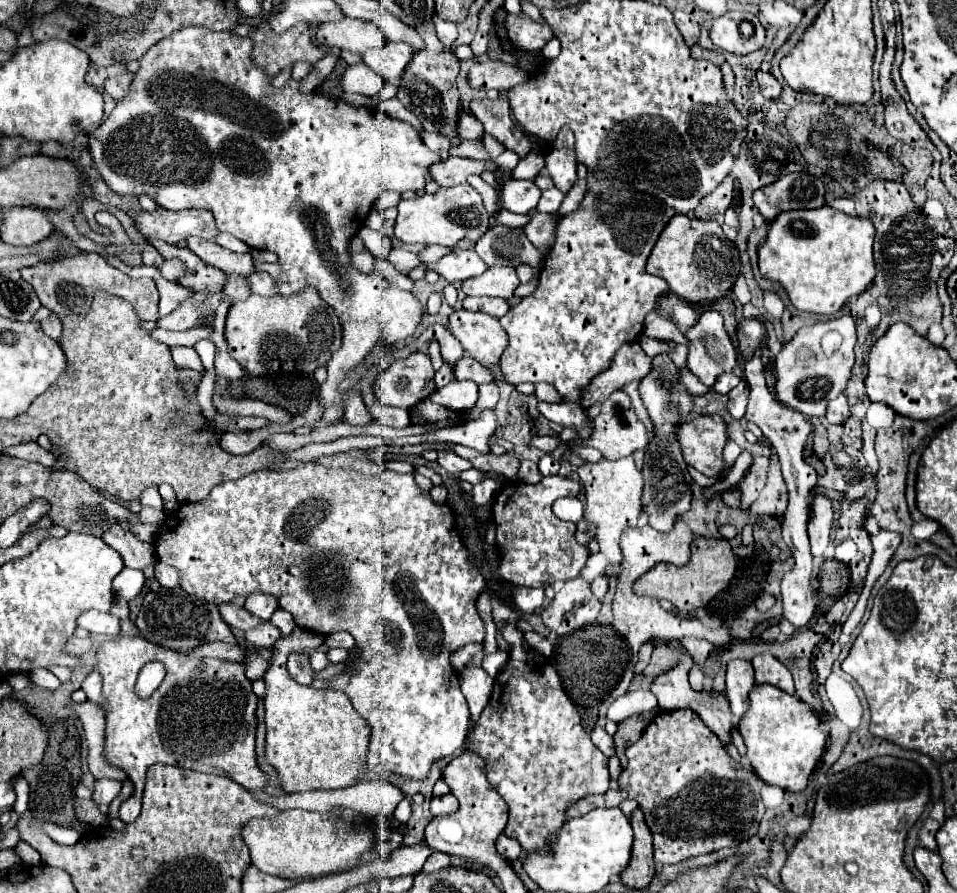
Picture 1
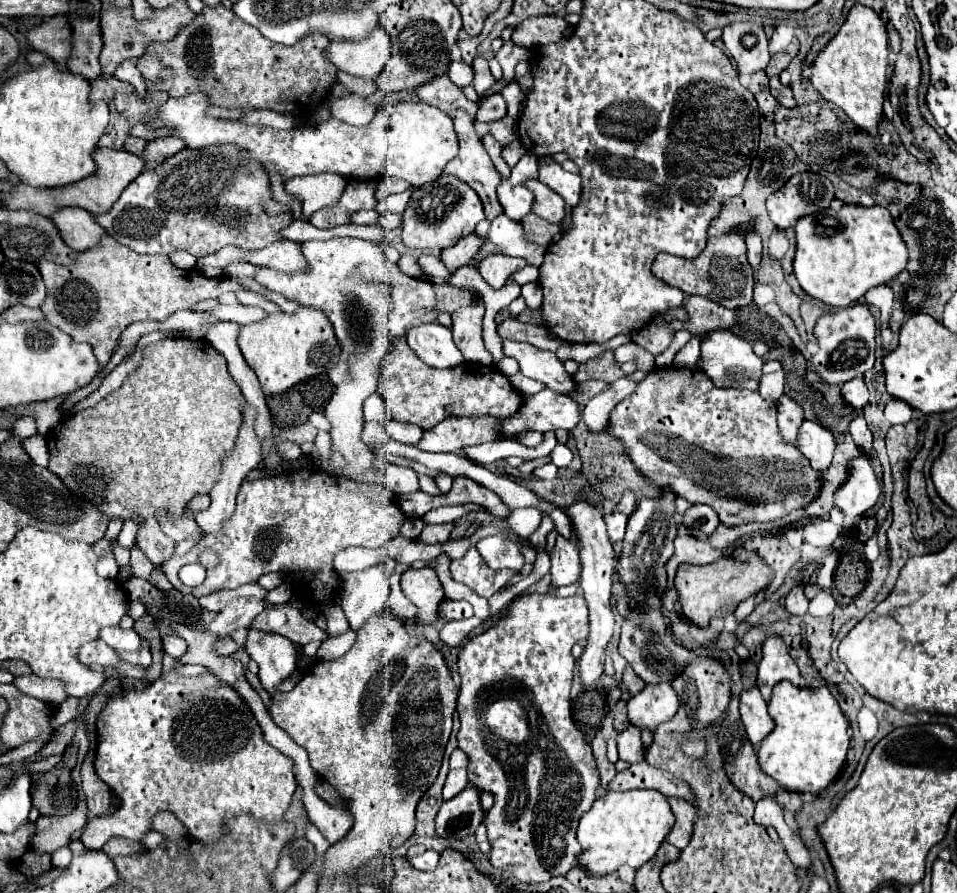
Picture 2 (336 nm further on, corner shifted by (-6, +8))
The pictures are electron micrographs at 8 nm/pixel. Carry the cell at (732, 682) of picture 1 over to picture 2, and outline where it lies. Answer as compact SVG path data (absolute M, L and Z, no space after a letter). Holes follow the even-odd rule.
M758 687L744 689L740 695L740 715L746 727L746 735L754 747L760 745L764 735L768 735L774 727L774 719L766 711L766 701L762 699Z

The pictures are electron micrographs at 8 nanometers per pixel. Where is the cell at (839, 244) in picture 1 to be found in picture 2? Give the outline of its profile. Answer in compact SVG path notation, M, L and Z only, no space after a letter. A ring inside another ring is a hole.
M842 205L842 209L824 209L812 215L804 215L796 223L796 257L794 275L800 287L814 299L824 301L830 307L848 307L858 301L868 289L888 283L896 277L908 261L908 251L900 233L896 231L890 213L884 207L862 207L862 205Z

